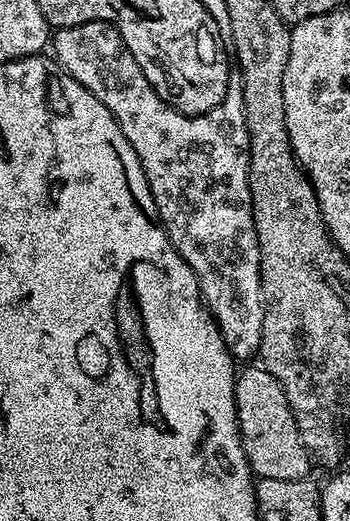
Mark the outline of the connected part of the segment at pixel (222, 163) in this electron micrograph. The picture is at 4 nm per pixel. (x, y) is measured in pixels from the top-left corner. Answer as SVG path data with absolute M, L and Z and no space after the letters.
M91 21L69 29L56 29L54 49L55 45L55 60L60 62L69 75L78 79L78 83L82 83L90 95L97 97L109 109L118 127L122 127L122 135L126 135L130 147L134 147L154 195L156 216L168 232L170 243L178 255L182 255L184 262L200 280L200 296L211 311L233 358L240 363L244 363L247 357L255 358L259 354L262 339L264 300L260 290L260 248L254 227L248 178L248 132L242 91L238 87L229 88L218 107L209 113L188 117L177 109L171 109L154 91L154 87L150 87L142 67L134 63L134 55L130 55L120 32L105 21Z

